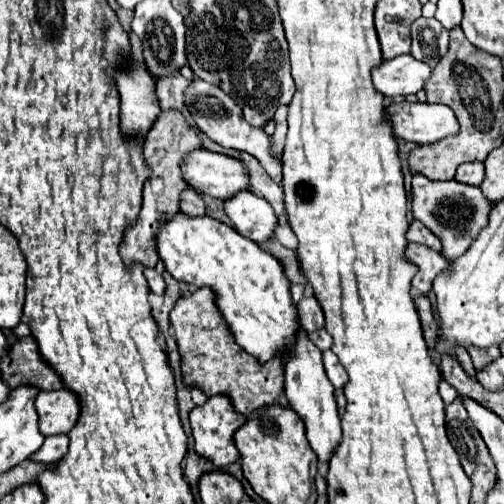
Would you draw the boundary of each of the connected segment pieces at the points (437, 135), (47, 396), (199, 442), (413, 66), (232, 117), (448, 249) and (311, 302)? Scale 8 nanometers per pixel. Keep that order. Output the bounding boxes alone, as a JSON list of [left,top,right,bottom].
[[386,103,458,145],[34,389,80,437],[190,395,246,467],[372,55,432,97],[184,79,282,183],[412,175,490,259],[298,295,324,333]]

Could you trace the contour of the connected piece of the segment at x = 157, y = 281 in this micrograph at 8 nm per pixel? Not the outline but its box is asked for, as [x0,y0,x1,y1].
[144,269,164,295]

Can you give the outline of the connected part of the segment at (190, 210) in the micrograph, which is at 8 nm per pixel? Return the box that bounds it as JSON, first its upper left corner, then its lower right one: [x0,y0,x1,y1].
[180,187,204,217]

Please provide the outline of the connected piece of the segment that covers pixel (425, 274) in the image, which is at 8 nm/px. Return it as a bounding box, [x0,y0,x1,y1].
[404,243,448,295]

